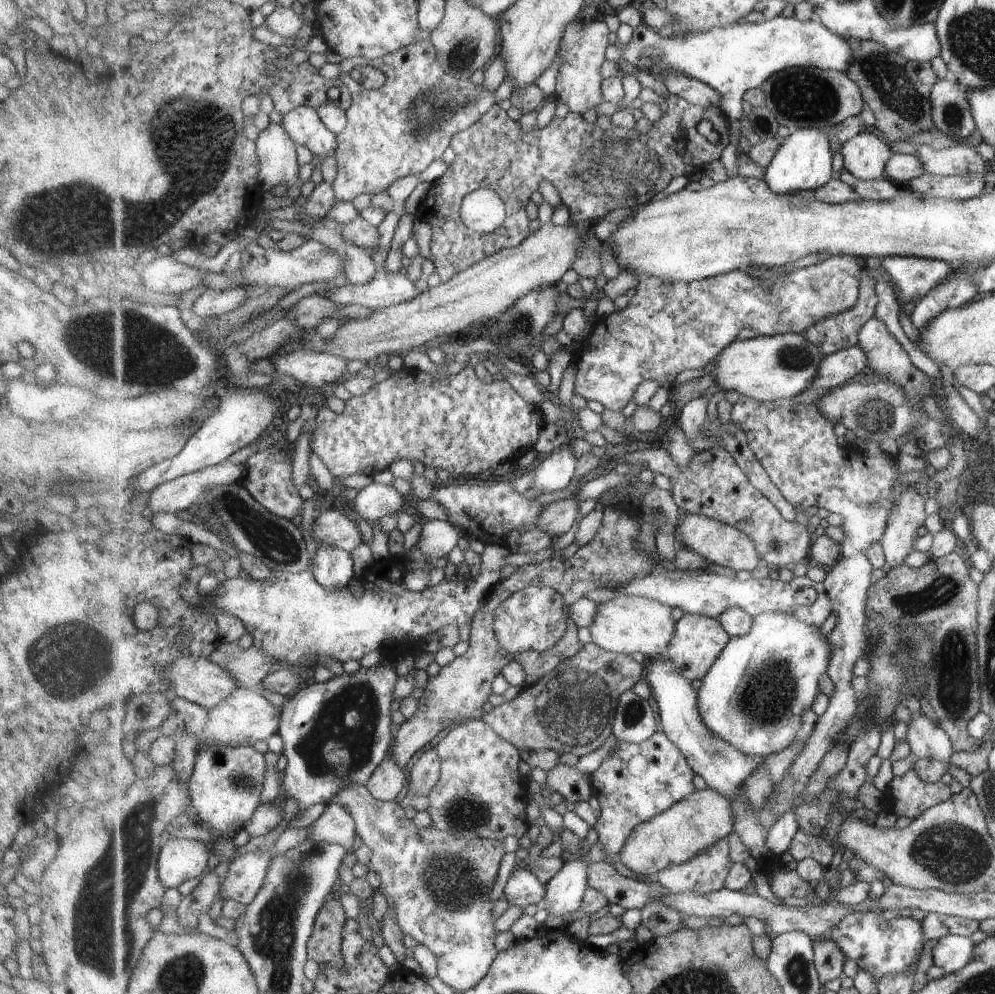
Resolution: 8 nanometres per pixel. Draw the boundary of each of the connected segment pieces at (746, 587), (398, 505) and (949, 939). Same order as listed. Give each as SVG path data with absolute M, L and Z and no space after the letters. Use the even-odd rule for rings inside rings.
M700 572L699 574L695 573L690 576L685 574L679 580L668 579L665 576L647 574L647 576L641 576L641 578L635 578L635 580L627 582L627 584L619 584L619 586L613 586L613 588L607 589L613 590L613 592L617 592L619 595L640 596L643 598L649 598L649 600L659 600L659 602L663 602L663 604L667 604L667 606L671 606L673 609L679 608L683 610L685 615L697 614L697 616L705 616L705 618L714 619L718 619L723 612L736 606L737 608L741 608L741 610L748 612L753 618L757 618L757 616L761 616L761 614L767 614L767 612L769 612L769 614L779 614L779 612L783 612L783 614L791 614L791 616L795 616L797 620L802 620L805 624L809 624L809 626L817 626L817 628L820 628L823 626L823 622L825 622L825 620L835 612L833 603L831 602L827 589L825 588L825 583L815 582L806 576L794 576L788 583L785 583L779 579L772 580L769 577L764 579L752 578L748 581L741 581L735 577L727 577L709 572ZM805 586L812 587L818 595L816 601L809 604L809 606L798 604L797 600L795 600L795 594L797 594L801 588L805 588Z
M371 481L368 487L359 490L350 502L355 514L371 524L377 524L385 514L395 514L405 506L405 496L392 486Z
M947 935L940 938L932 949L933 964L945 973L957 972L973 960L975 944L971 937L966 936Z

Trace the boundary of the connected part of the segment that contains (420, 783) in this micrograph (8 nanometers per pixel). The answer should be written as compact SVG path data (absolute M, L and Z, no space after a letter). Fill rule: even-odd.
M438 749L425 751L416 760L410 771L408 794L411 796L430 796L441 778L441 757Z

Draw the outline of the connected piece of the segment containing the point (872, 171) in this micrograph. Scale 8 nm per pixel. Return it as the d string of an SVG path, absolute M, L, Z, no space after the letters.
M867 130L848 140L840 153L845 169L859 180L883 180L894 152L882 135Z

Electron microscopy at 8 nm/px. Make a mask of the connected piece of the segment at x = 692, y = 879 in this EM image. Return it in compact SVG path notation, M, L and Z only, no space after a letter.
M721 838L695 858L658 872L657 881L675 894L687 890L697 894L713 894L725 889L731 866L733 862L729 858L729 842Z

